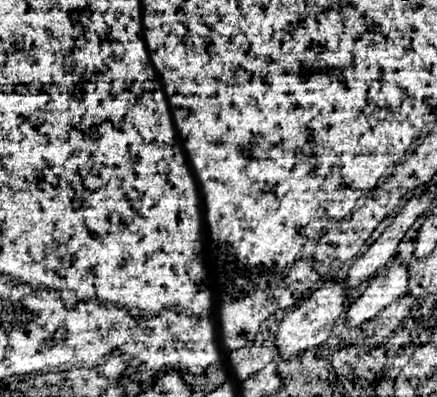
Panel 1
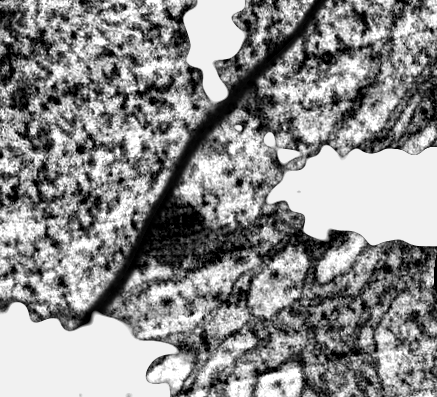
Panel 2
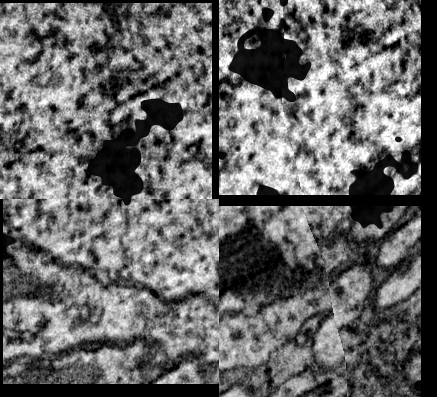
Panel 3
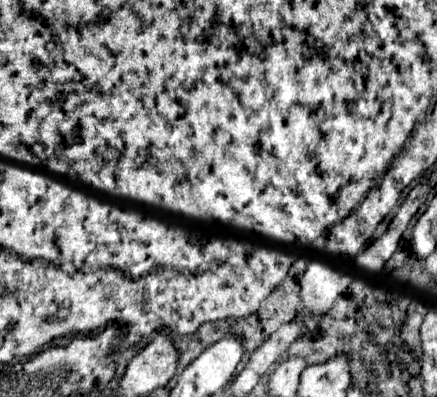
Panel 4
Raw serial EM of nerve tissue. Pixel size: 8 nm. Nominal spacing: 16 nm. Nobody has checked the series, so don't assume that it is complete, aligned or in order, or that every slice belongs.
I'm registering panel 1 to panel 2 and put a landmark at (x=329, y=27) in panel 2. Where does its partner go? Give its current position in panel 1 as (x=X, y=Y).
(x=395, y=75)

